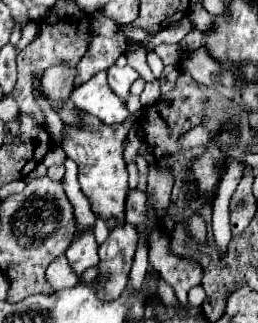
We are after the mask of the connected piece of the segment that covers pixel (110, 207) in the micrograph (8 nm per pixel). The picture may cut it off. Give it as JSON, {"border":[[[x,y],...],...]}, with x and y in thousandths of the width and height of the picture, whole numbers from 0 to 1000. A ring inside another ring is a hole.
{"border":[[[318,353],[318,372],[326,372],[318,396],[271,396],[271,390],[256,396],[264,421],[240,440],[240,458],[256,483],[302,508],[302,563],[318,594],[349,619],[357,656],[403,687],[450,675],[457,693],[481,693],[488,607],[504,582],[496,582],[488,508],[473,495],[473,471],[481,471],[473,440],[512,396],[512,359],[442,390],[395,390],[395,378],[364,378],[364,365],[333,365],[333,353]]]}

